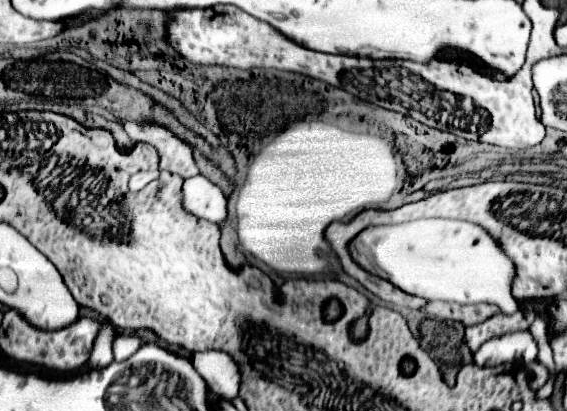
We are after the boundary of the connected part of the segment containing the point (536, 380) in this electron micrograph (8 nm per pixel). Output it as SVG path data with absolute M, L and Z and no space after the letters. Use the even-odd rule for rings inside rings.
M535 361L535 363L531 363L529 365L529 371L531 371L531 387L533 389L539 389L539 387L543 387L545 385L545 381L547 381L547 369L539 363L539 361Z

